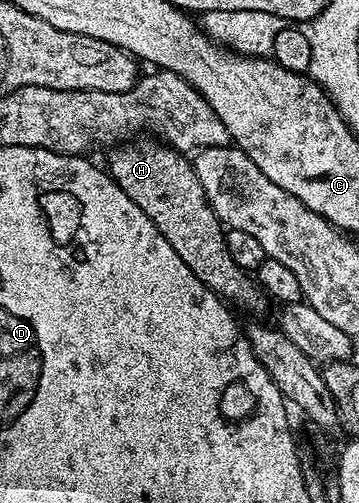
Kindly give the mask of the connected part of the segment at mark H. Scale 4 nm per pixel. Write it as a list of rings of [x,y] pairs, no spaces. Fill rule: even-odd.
[[[140,136],[135,140],[128,140],[117,145],[108,158],[107,173],[112,175],[118,188],[122,188],[122,192],[126,192],[126,196],[130,196],[130,200],[134,200],[134,204],[138,204],[138,208],[142,208],[142,212],[150,216],[154,228],[158,228],[158,232],[162,232],[162,236],[170,240],[170,248],[174,248],[174,252],[178,252],[178,256],[186,260],[186,268],[190,268],[190,272],[194,272],[194,276],[198,276],[202,284],[206,284],[233,307],[241,306],[242,309],[249,310],[252,316],[260,316],[260,313],[270,306],[269,299],[260,289],[260,284],[255,277],[231,259],[230,252],[227,251],[225,227],[221,226],[214,208],[206,200],[206,192],[202,192],[202,184],[196,175],[195,165],[189,159],[187,162],[184,159],[187,157],[181,151],[173,150],[163,141],[144,137],[148,136]]]

